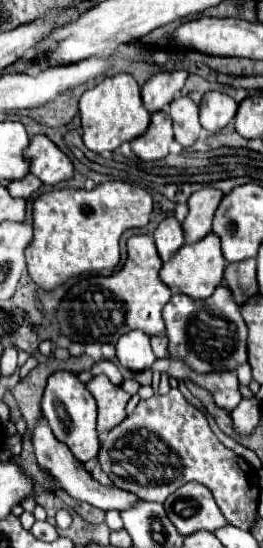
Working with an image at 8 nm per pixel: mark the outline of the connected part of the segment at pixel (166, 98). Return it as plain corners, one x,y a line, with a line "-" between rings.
174,70
174,72
160,72
154,74
144,86
142,86
142,100
144,108
152,112
164,110
182,90
186,84
188,72
186,70

